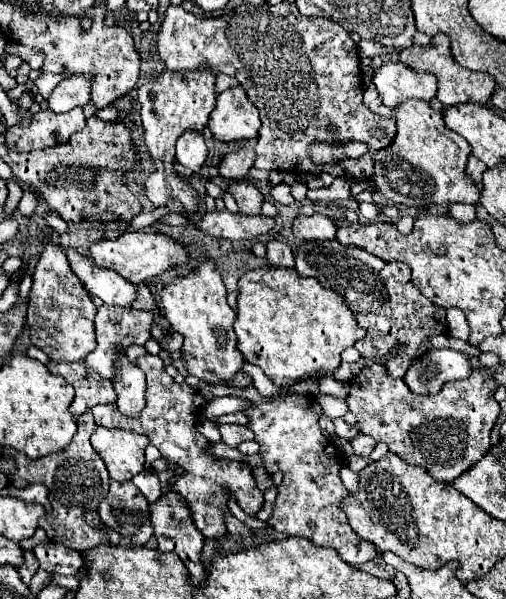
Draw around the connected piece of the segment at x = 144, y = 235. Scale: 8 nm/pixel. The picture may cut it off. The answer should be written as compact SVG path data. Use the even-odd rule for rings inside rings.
M125 232L113 240L101 240L89 248L91 260L101 268L111 268L121 274L131 284L145 282L151 276L159 276L171 268L185 266L191 258L187 254L187 246L167 234L161 232Z

